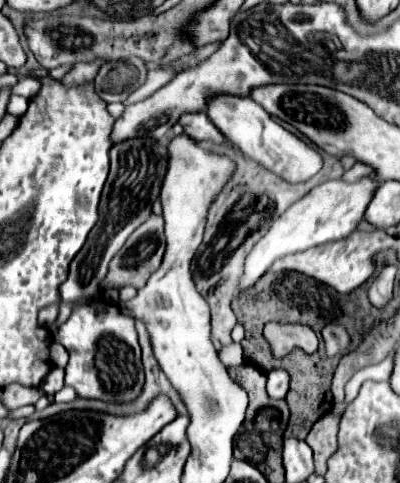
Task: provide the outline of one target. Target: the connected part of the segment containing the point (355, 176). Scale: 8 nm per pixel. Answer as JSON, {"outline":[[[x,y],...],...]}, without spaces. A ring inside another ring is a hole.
{"outline":[[[357,162],[351,170],[347,170],[347,172],[343,174],[343,180],[345,180],[345,182],[357,182],[357,180],[369,178],[369,176],[373,176],[373,168],[369,168],[367,164]]]}

